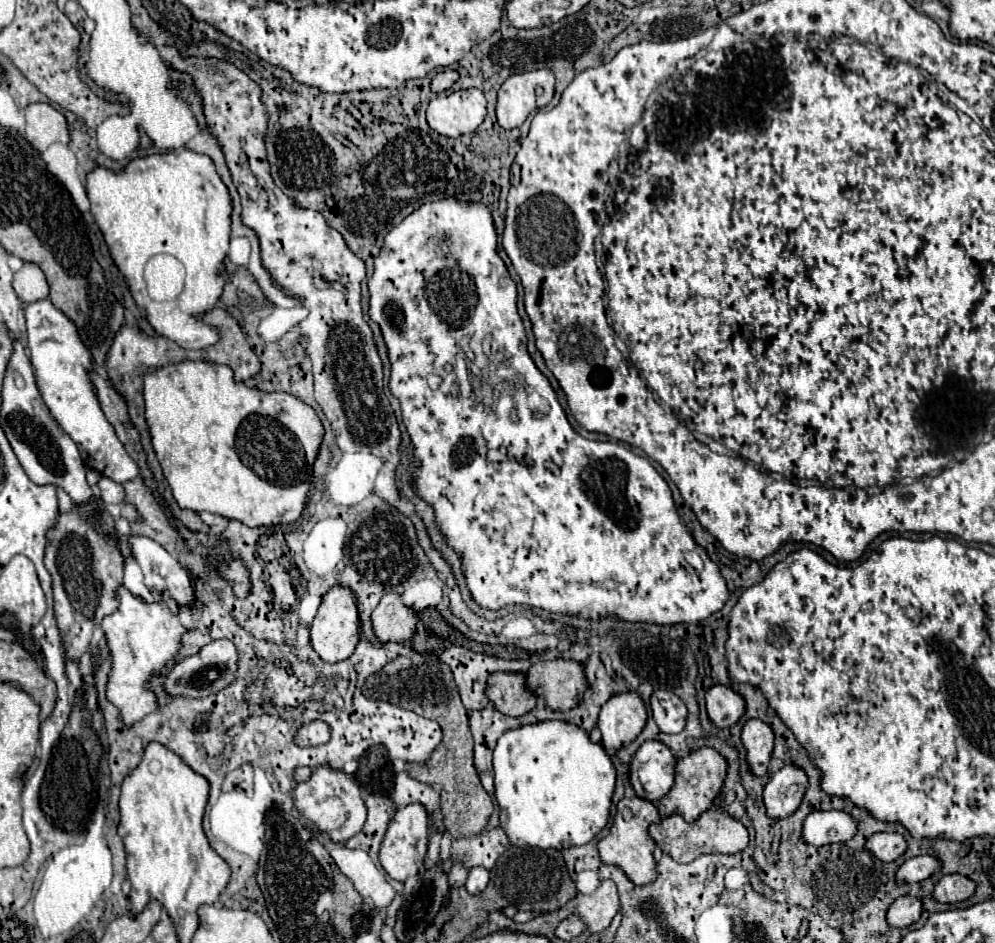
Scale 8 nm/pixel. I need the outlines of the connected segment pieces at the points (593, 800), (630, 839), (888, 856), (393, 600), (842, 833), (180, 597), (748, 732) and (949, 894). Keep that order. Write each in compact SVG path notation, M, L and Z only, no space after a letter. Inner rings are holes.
M550 719L504 731L494 749L494 785L500 805L500 827L516 847L566 849L594 839L608 823L616 767L602 743L592 743L590 733L574 723Z
M630 797L630 799L622 799L618 803L618 813L614 817L614 823L610 827L610 833L606 837L600 839L598 843L598 849L600 849L600 859L604 863L612 863L612 865L618 865L634 883L642 885L642 883L650 883L656 879L656 861L654 861L654 849L656 849L656 843L654 839L648 835L648 825L662 819L660 813L658 813L658 807L648 801L648 799L640 799L640 797ZM628 809L632 813L630 819L626 819L622 815L622 811Z
M874 833L870 837L870 843L866 843L866 847L870 847L870 851L874 851L874 855L878 855L878 859L882 861L896 861L900 855L904 855L906 851L906 839L900 833Z
M388 593L382 597L378 607L372 613L372 625L382 643L396 641L402 643L410 639L420 623L418 613L404 605L398 593Z
M814 811L806 817L802 837L812 845L842 843L856 835L858 819L846 811Z
M130 537L134 559L138 561L144 583L150 591L168 593L180 607L188 607L196 601L196 591L186 569L156 541L148 537Z
M748 719L742 729L742 743L748 751L748 765L752 773L766 775L774 749L774 731L760 719Z
M944 875L936 887L934 887L934 897L940 903L956 903L956 901L966 901L974 895L976 891L976 883L972 879L968 879L966 875Z

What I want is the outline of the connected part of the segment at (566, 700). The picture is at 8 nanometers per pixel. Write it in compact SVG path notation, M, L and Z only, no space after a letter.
M574 659L538 661L538 663L532 663L532 667L528 669L528 687L538 697L542 697L550 709L566 711L566 709L576 707L582 701L582 697L584 697L584 693L588 689L588 679L586 679L584 671L586 671L584 665L574 661Z

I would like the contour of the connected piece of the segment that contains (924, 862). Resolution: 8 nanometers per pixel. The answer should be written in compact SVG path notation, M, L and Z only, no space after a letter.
M936 855L912 857L898 869L898 881L900 883L918 883L938 873L940 867L942 867L942 861Z

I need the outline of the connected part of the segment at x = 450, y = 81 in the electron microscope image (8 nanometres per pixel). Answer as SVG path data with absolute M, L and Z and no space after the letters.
M444 69L444 71L440 71L434 79L432 79L432 91L446 91L446 89L450 89L454 83L456 83L456 79L458 79L460 75L458 75L458 71L452 71L452 69Z

